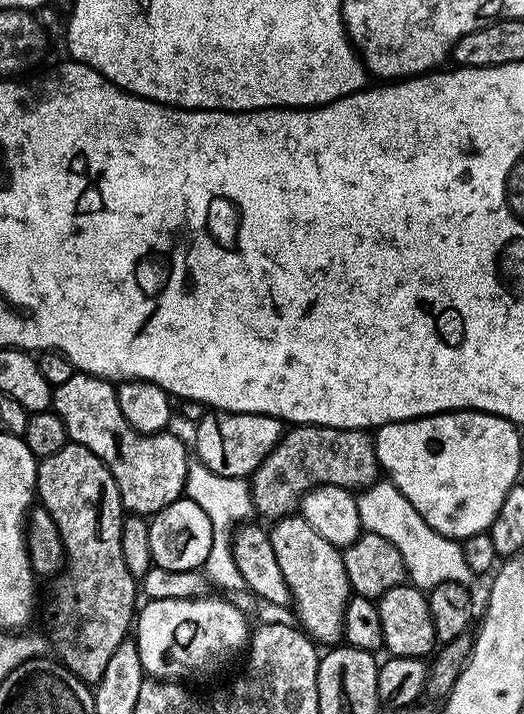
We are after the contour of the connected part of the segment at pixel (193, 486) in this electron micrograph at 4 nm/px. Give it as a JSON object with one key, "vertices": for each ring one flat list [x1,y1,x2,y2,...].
{"vertices":[[192,462,188,466,188,481,184,484,184,491,187,499,198,502,198,506,206,510,206,518,210,518,212,523,212,545,202,569,203,575,220,588,243,589,242,574,238,574,238,566,234,566,232,537,238,526,243,525,254,512,249,481,239,476,214,474,214,470,205,464]]}

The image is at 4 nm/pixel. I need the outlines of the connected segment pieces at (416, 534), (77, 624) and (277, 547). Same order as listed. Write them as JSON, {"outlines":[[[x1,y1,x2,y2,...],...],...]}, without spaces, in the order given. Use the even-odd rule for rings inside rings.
{"outlines":[[[387,478,377,479,376,483,369,484,356,496,358,506,358,518,360,527,365,532,382,534,386,542,394,542,402,554,402,562,408,571,407,579,415,587,421,590,431,590,442,582,458,582,468,584,473,579,470,567,464,557,464,545,459,539,443,536,441,532,435,532,428,523,406,502,406,494,398,490,391,480]],[[71,442,62,446,58,454,50,454,50,458,37,463,36,495,50,518,54,518,58,534,62,534,66,557,64,571,51,581,52,589,48,592,48,617,44,620,48,627,48,640,57,652,55,655,59,663,72,671,79,680,97,682,109,665,114,650,130,636,134,613,138,608,138,580,130,574,130,570,126,570,126,562,122,558,122,522,126,509,120,500,114,474,110,474,106,465,93,452,86,450,86,446]],[[299,514,284,516,275,521,271,525,268,537,270,546,274,546,274,555,278,558,282,578,286,578,286,586,290,586,291,607,294,609,294,616,299,627,307,632,313,641,319,642,321,645,323,645,322,643,324,646,339,645,344,634,344,611,350,595,341,549,326,542,326,538,322,538,322,534,318,534,318,530,314,530,314,526,310,526,310,522,306,522]]]}

